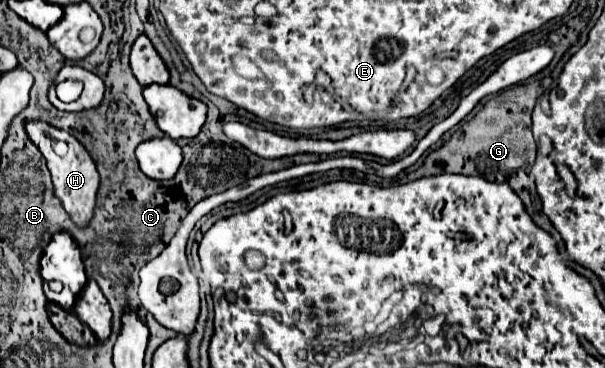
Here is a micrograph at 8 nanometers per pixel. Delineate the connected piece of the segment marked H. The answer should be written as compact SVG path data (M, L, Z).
M29 120L25 124L25 132L27 132L29 140L39 148L43 158L47 160L49 172L53 176L55 194L61 200L63 208L69 212L69 216L75 220L75 224L85 226L93 216L95 194L97 194L97 188L99 188L99 174L97 174L95 162L91 160L87 150L79 144L79 140L75 140L69 132L59 130L51 124L47 124L47 122Z

